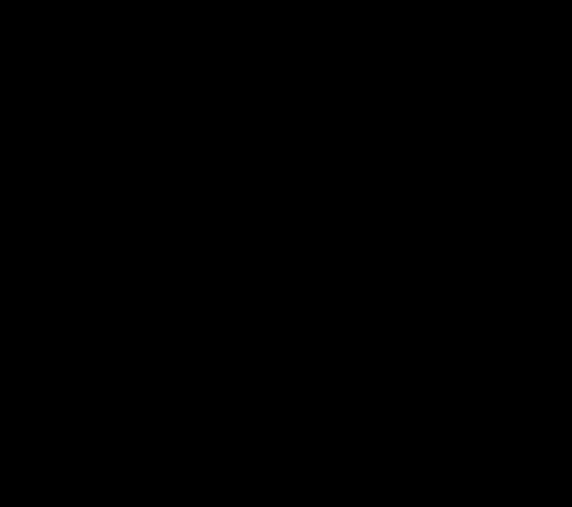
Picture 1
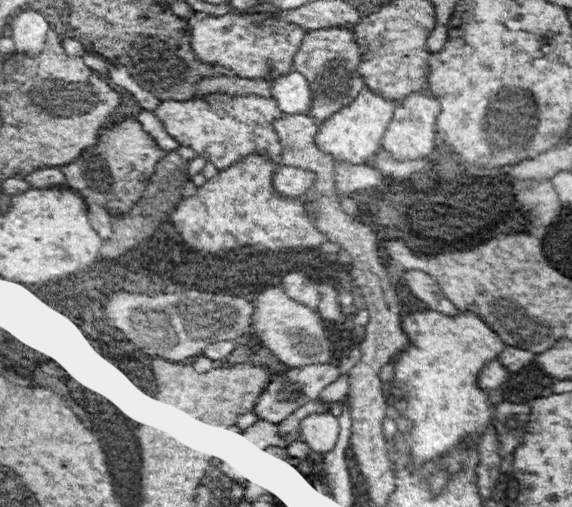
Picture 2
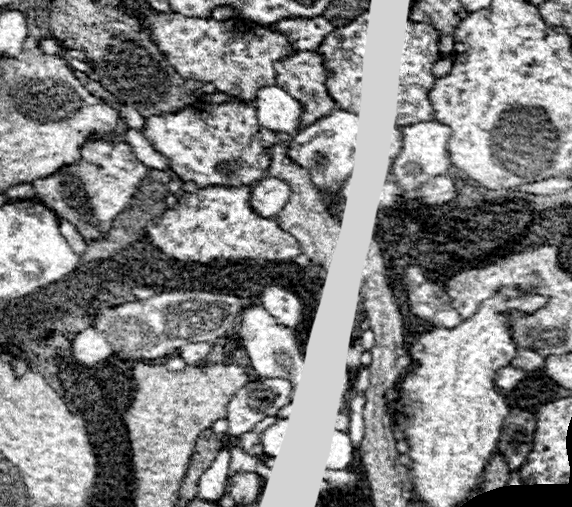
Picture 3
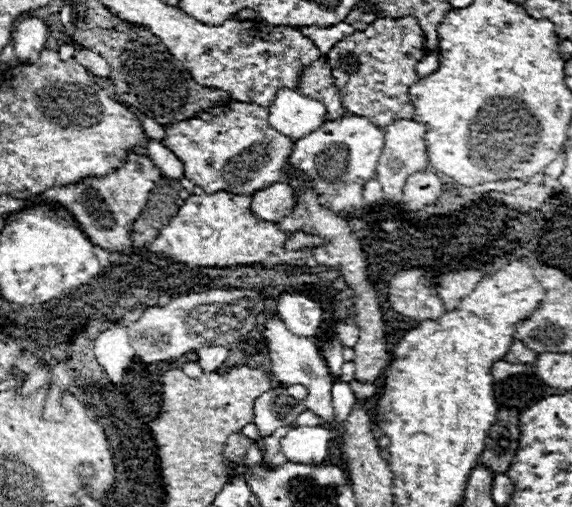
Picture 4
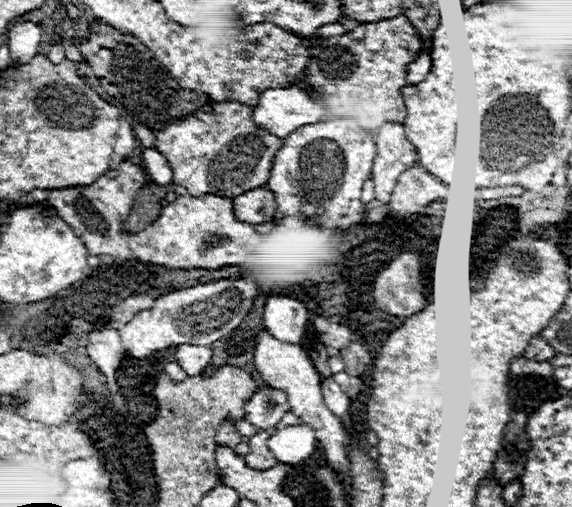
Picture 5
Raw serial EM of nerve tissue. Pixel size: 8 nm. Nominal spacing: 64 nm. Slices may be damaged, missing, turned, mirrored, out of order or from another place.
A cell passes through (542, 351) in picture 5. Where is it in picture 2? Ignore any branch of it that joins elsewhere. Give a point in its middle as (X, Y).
(514, 360)

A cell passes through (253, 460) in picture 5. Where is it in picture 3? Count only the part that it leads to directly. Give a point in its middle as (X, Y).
(251, 442)

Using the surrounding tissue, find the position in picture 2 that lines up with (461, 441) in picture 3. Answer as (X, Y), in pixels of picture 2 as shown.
(450, 432)

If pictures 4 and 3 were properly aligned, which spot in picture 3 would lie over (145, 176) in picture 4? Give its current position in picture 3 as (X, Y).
(132, 173)

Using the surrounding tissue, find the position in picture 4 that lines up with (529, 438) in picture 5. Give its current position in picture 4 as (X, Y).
(516, 438)

